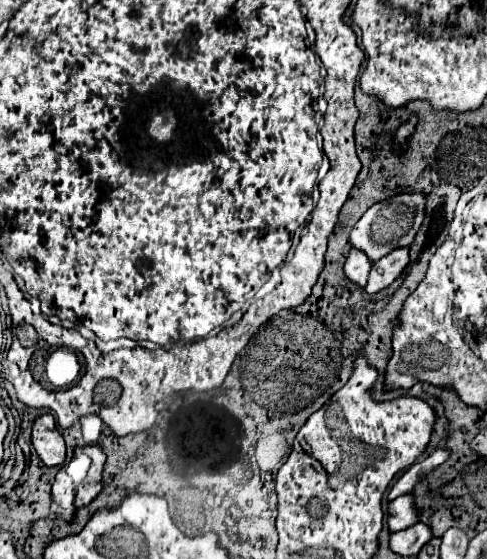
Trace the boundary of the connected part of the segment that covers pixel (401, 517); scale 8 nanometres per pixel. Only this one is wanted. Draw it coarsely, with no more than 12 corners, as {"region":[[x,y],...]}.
{"region":[[401,495],[387,507],[391,533],[417,523],[411,495]]}

